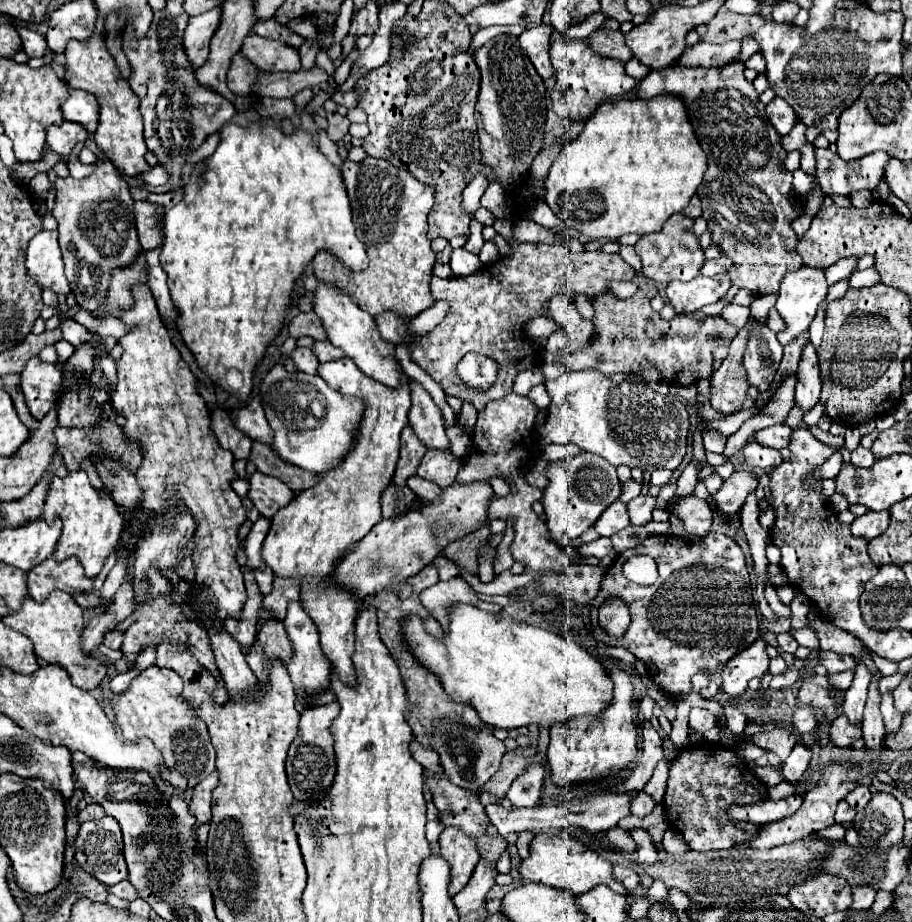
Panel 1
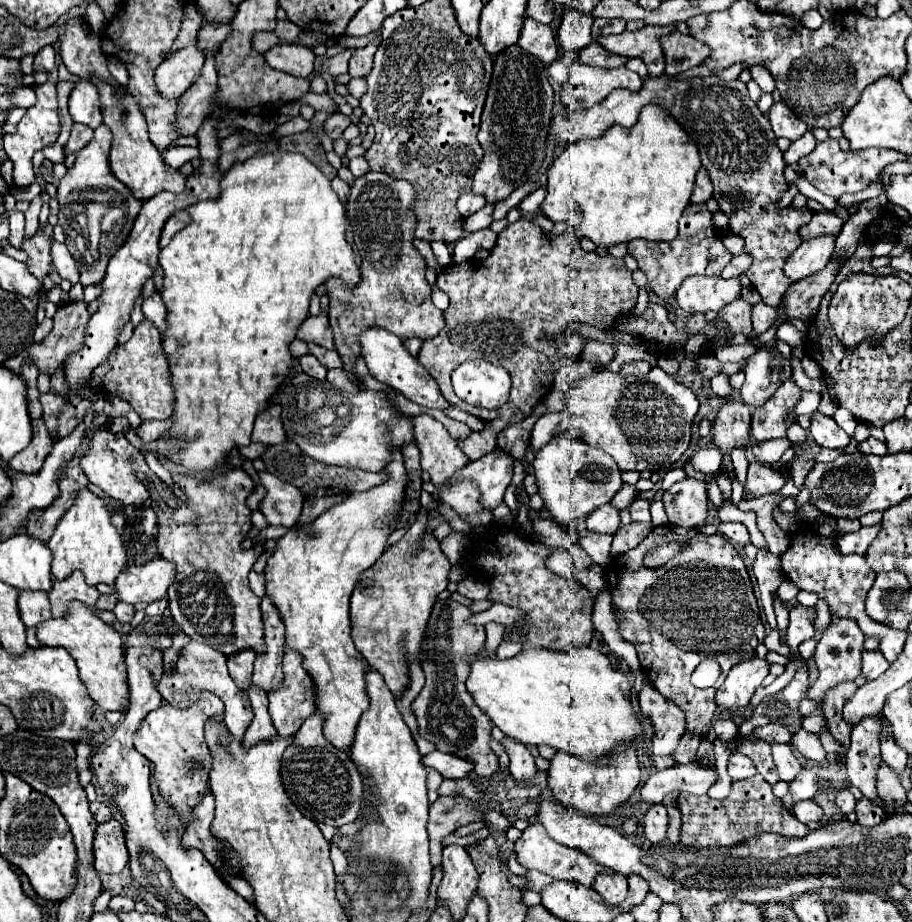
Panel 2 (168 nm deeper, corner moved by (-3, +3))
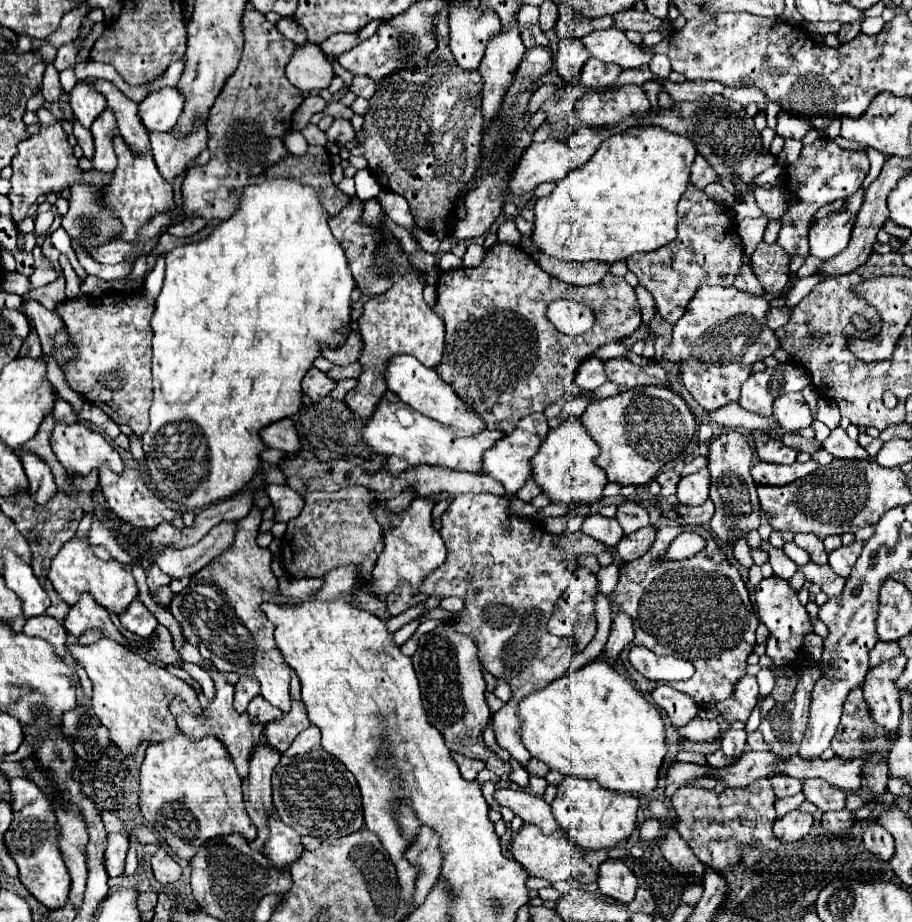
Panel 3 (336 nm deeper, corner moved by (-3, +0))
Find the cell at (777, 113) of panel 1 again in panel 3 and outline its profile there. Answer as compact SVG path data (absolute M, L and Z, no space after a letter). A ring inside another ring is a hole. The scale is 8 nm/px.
M779 112L777 116L777 136L781 138L793 138L793 140L803 140L803 136L809 132L811 124L807 124L805 120L797 118L797 116L791 116L789 112Z

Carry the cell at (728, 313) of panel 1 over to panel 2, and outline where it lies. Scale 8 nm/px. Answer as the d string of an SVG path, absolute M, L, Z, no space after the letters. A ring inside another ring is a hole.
M763 301L753 305L753 327L757 329L757 337L763 335L765 331L769 331L771 325L775 323L775 319L777 319L777 309L775 307L765 305Z

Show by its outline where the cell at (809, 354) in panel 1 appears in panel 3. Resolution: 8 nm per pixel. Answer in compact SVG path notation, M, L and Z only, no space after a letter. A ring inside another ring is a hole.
M843 428L831 430L829 438L823 442L823 450L827 450L835 458L869 458L869 454L859 446L859 442L851 440Z

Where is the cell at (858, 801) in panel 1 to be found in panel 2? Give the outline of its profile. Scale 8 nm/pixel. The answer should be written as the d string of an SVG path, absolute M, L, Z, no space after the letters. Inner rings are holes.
M865 797L861 801L857 801L855 813L857 813L857 823L865 825L865 827L875 827L885 821L883 809L879 809L877 805L871 805L871 801L867 801Z

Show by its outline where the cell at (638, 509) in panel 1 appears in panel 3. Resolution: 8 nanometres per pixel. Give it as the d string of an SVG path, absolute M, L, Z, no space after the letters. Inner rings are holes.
M627 500L627 502L623 502L619 506L617 520L619 520L623 532L631 534L631 532L635 532L635 530L639 530L639 528L643 528L643 526L649 524L649 512L641 504Z

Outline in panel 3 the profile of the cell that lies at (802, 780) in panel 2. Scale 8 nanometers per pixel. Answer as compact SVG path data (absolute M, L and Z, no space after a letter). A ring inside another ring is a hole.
M791 810L789 814L785 814L783 818L779 818L773 824L773 832L783 844L793 844L793 842L805 838L809 834L811 826L813 826L813 816L809 812Z

